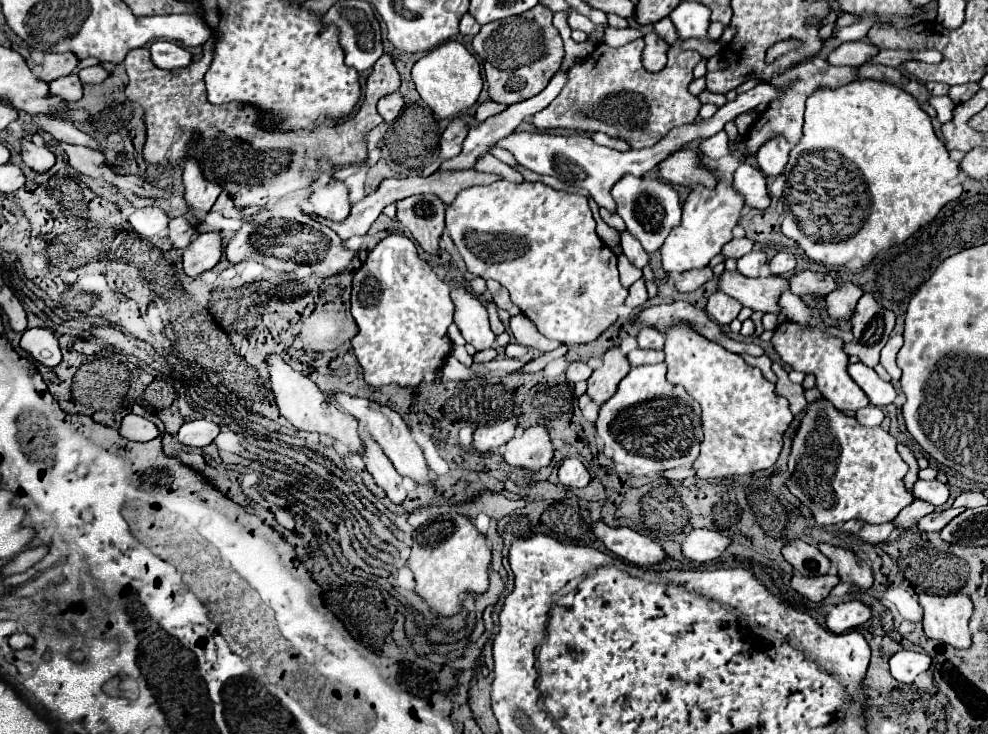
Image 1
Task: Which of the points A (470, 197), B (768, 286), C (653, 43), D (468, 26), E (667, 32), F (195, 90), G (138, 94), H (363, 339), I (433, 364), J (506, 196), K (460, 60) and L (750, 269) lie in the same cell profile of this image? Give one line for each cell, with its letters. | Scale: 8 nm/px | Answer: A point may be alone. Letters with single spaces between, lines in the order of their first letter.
A J
B
C
D
E
F G
H I
K
L

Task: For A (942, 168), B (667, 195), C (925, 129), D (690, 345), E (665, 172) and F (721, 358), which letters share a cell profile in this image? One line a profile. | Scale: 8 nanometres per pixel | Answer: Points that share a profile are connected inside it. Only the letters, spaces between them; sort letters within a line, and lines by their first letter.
A C
B
D F
E

